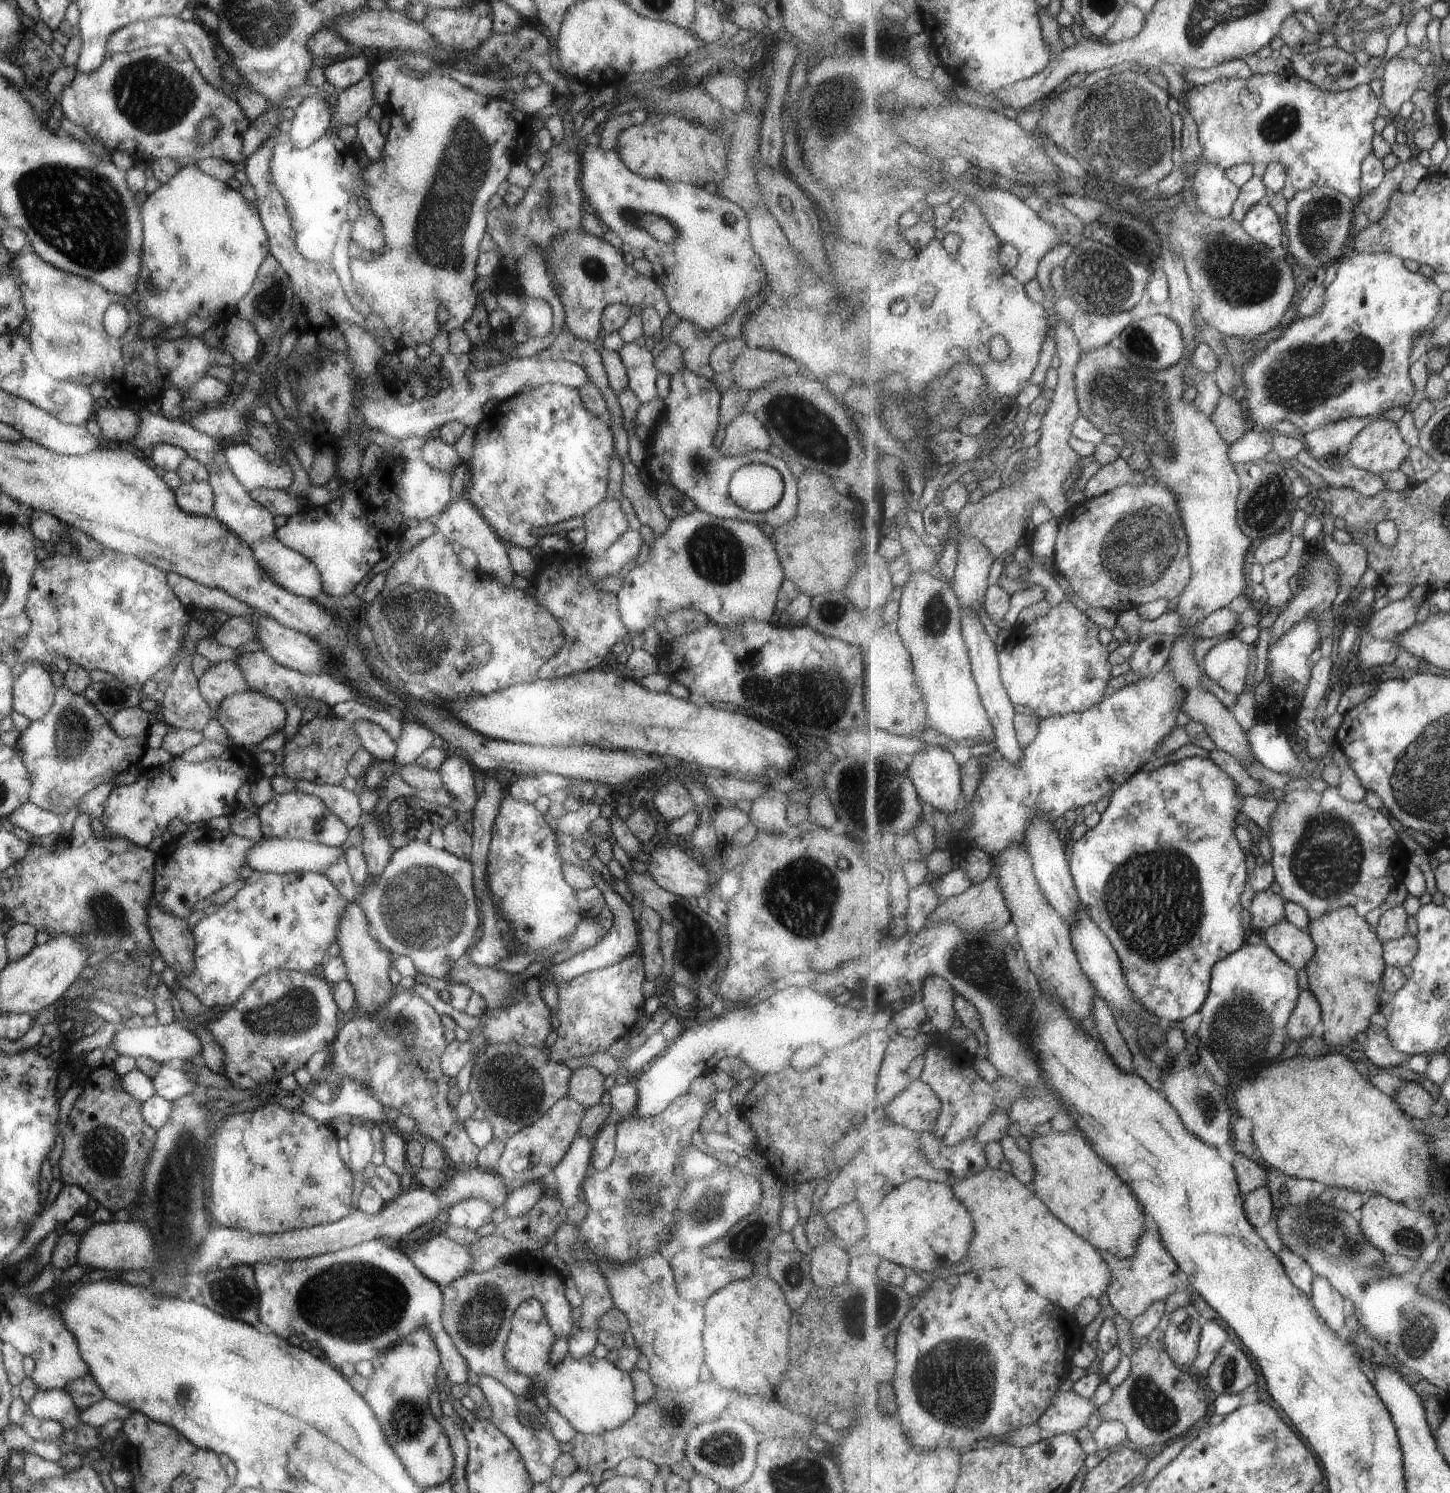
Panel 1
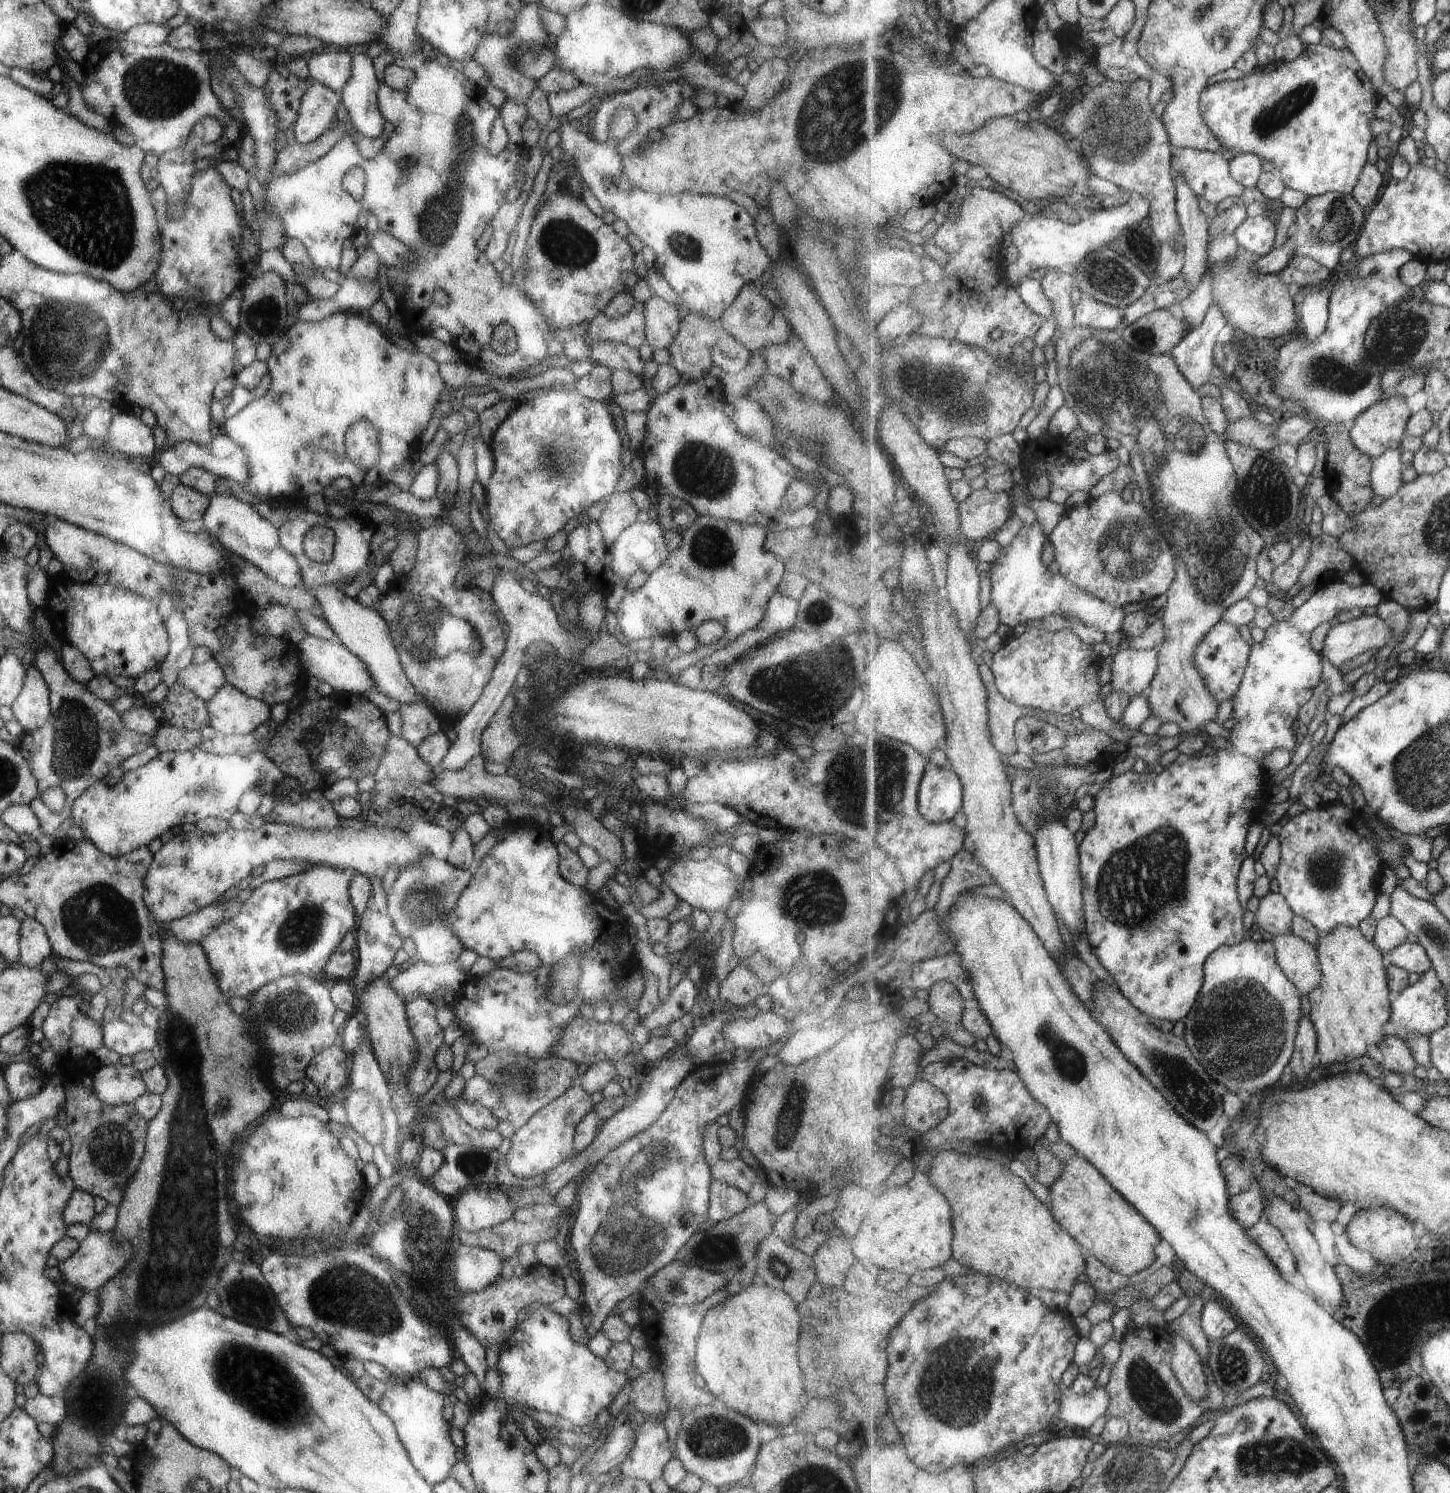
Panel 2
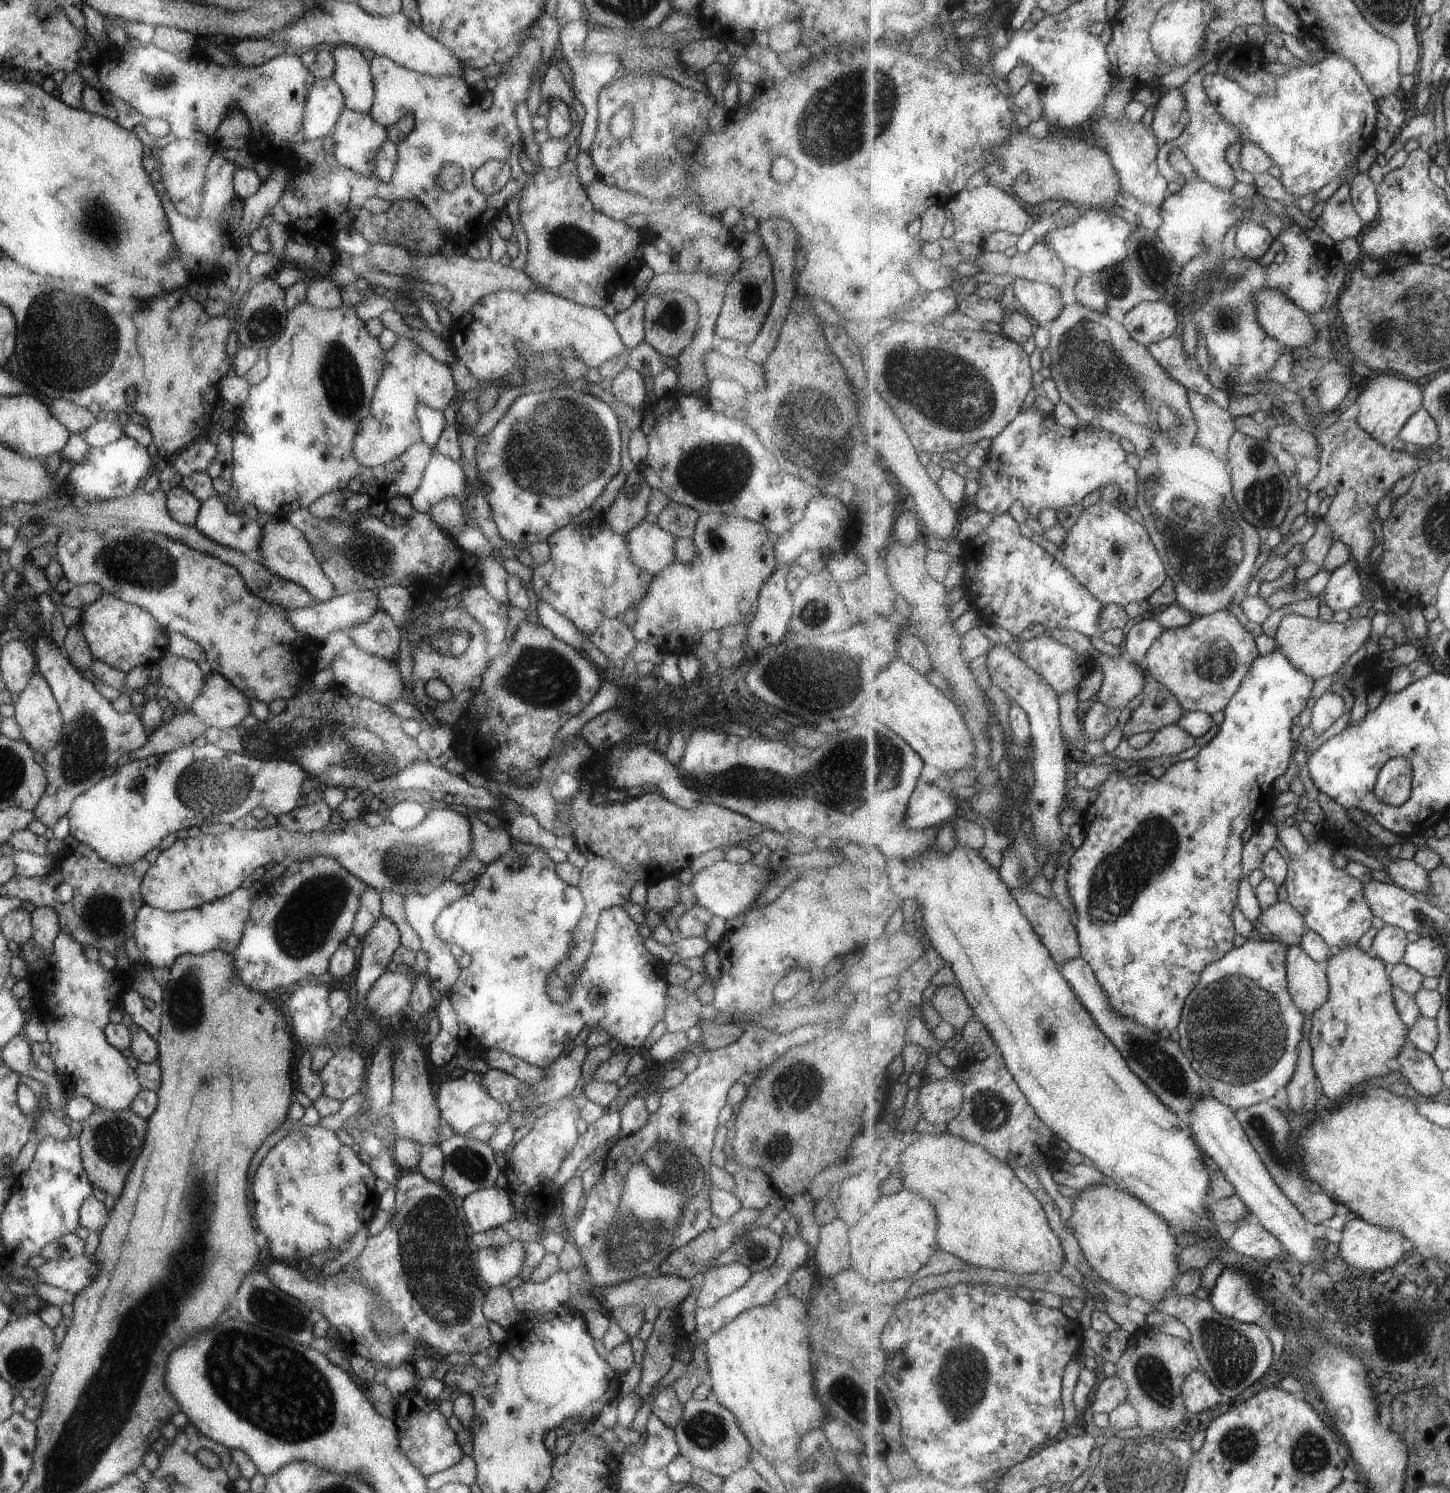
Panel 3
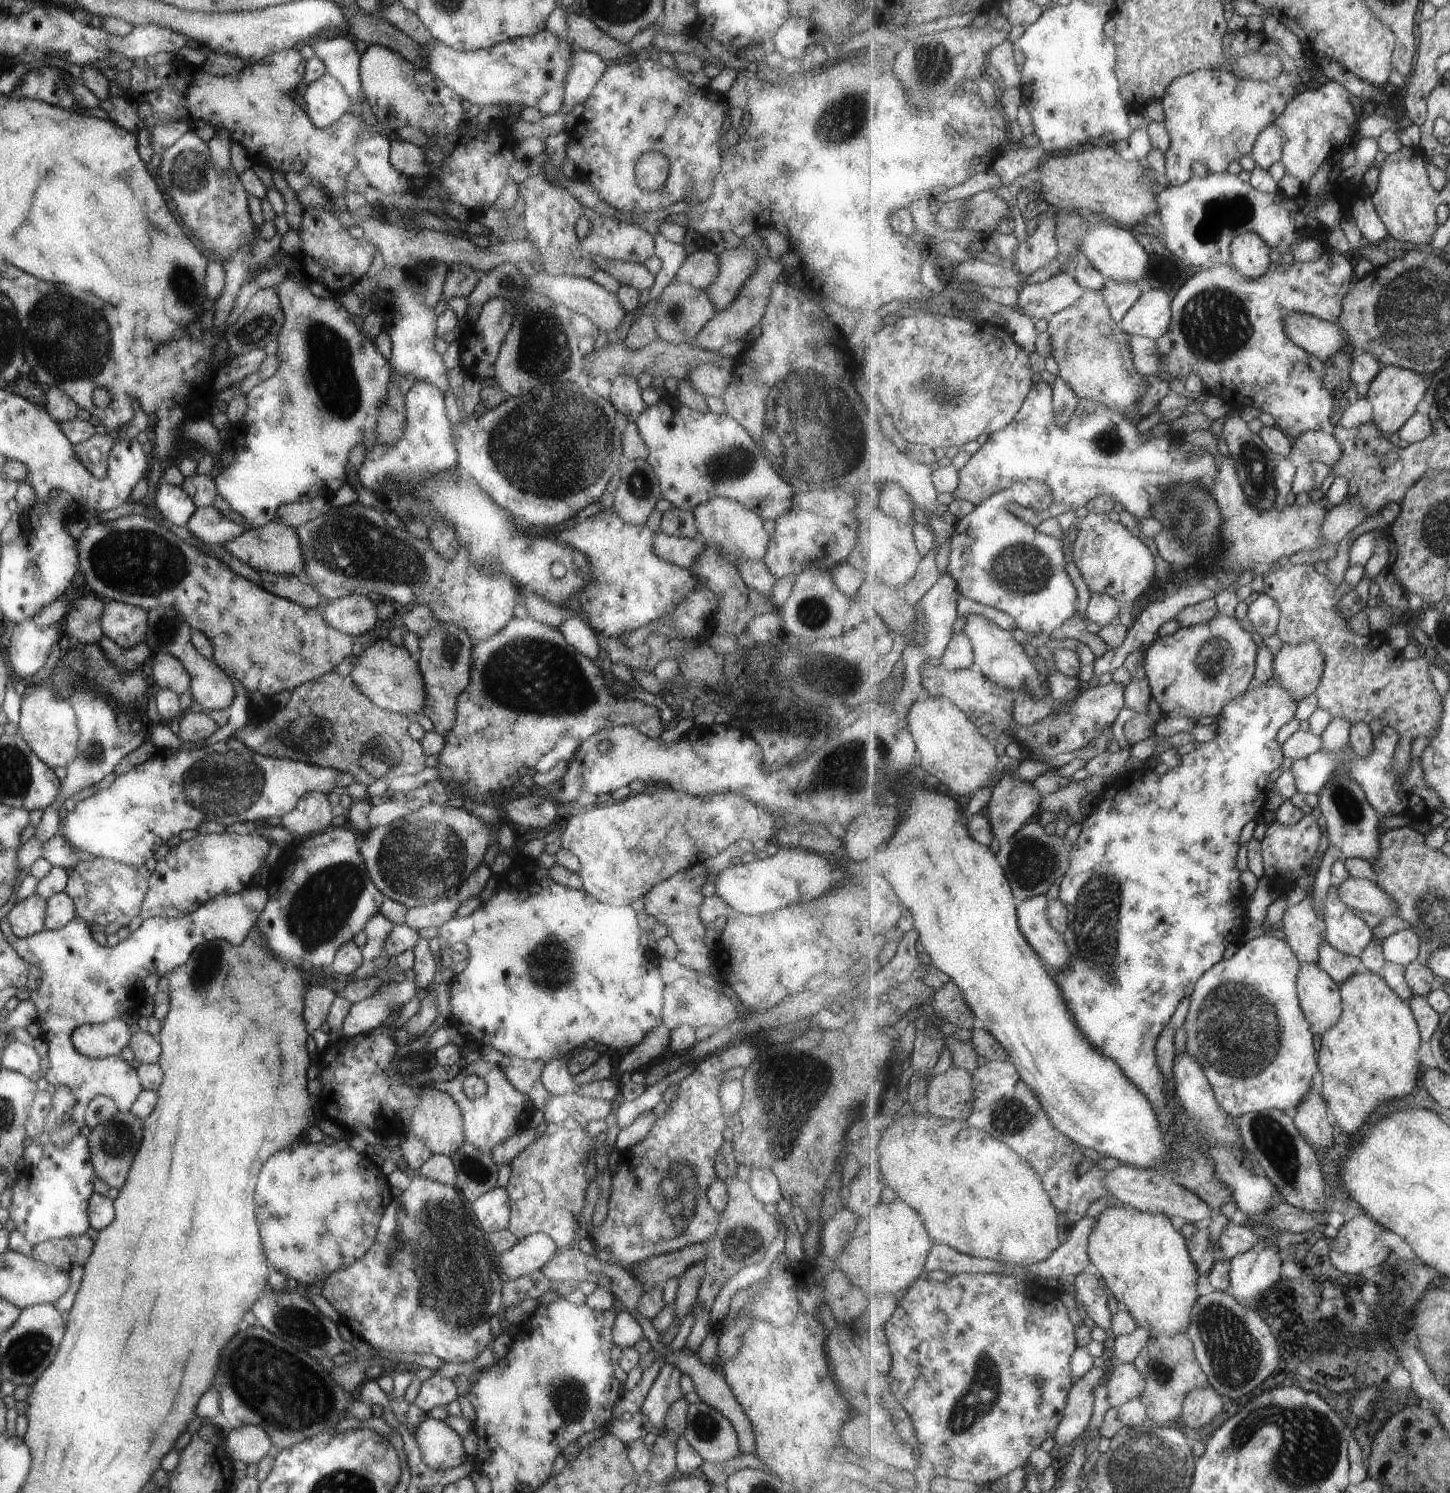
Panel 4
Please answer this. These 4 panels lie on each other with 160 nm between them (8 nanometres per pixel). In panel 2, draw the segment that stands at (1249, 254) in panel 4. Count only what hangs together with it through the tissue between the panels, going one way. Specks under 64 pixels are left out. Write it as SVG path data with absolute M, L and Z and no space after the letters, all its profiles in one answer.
M1262 214L1247 217L1238 226L1232 241L1249 254L1260 258L1275 250L1275 236L1277 226L1266 214Z

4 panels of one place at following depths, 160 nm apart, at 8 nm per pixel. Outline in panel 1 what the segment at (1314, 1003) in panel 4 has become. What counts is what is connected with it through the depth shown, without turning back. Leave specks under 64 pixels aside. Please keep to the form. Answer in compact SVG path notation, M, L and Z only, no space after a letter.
M1285 920L1264 932L1264 943L1296 970L1305 970L1313 960L1316 944L1309 931Z

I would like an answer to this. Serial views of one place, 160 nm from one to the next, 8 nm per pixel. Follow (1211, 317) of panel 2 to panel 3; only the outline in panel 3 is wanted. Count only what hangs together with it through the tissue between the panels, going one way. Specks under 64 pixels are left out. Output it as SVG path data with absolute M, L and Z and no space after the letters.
M1169 337L1147 347L1154 358L1177 382L1185 385L1190 392L1200 392L1210 396L1225 410L1231 404L1229 391L1215 388L1209 377L1201 371L1201 366L1196 359L1191 360L1185 350L1181 339Z

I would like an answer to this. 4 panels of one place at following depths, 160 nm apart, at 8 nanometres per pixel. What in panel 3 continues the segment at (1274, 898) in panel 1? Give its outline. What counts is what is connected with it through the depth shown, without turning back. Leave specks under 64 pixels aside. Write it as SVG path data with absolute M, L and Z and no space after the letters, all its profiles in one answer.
M1277 902L1258 918L1259 929L1271 932L1291 947L1301 947L1308 926L1299 910L1289 902Z

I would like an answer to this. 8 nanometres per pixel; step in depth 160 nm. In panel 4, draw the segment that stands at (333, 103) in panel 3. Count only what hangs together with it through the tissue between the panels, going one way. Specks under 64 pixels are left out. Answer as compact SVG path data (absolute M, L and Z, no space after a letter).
M327 74L310 82L301 96L309 122L318 129L331 126L353 103L339 81Z

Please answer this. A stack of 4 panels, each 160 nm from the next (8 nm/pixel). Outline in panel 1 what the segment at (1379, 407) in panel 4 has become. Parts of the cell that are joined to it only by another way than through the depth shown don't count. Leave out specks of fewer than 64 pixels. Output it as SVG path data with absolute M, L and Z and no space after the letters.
M1379 419L1369 423L1361 429L1359 434L1354 436L1353 442L1345 450L1346 465L1353 465L1374 474L1381 474L1385 470L1394 471L1399 464L1408 458L1413 447L1405 442L1403 434L1399 432L1397 421Z

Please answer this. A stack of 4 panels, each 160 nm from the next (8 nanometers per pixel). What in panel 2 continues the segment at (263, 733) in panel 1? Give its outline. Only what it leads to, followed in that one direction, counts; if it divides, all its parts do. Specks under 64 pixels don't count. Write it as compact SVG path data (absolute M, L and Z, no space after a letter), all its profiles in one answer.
M227 684L221 685L216 693L204 703L208 714L208 725L217 733L244 735L254 731L259 724L265 724L270 718L269 710L271 706L266 702L261 702L255 697L245 696L245 694Z

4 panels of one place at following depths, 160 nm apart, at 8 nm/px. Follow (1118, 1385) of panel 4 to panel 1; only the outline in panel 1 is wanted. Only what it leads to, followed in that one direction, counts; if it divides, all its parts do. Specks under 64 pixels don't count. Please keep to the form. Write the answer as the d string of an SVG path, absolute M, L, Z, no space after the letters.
M1073 1389L1061 1391L1038 1423L1048 1435L1074 1434L1085 1428L1098 1410L1090 1399L1077 1394Z

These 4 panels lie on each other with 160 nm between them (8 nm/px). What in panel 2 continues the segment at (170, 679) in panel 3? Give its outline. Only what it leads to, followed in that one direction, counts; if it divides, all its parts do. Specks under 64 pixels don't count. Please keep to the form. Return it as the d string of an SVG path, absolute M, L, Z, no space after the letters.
M212 658L204 663L187 664L178 670L176 680L202 701L208 701L225 684L222 670Z

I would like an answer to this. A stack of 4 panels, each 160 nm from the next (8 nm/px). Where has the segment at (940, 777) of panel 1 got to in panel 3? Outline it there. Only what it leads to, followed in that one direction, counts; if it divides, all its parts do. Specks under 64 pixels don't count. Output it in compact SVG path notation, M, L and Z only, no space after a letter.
M929 783L916 786L905 813L906 826L926 829L941 826L955 818L956 796L950 790L935 788Z

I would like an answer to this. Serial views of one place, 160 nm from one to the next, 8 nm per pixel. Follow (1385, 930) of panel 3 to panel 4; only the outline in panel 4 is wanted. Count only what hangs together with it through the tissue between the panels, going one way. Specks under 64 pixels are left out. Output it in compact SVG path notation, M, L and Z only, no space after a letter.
M1413 929L1403 930L1386 938L1382 950L1387 963L1406 968L1409 964L1416 963L1421 950L1421 938Z

